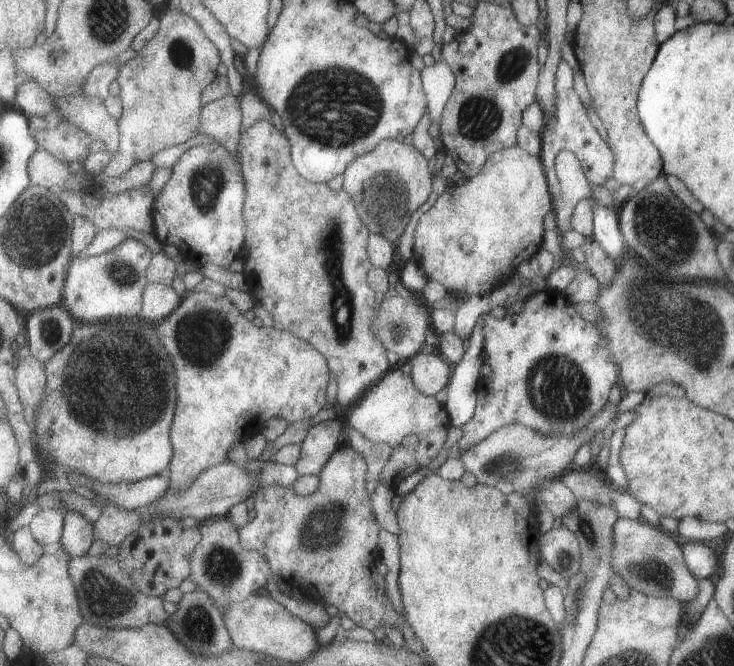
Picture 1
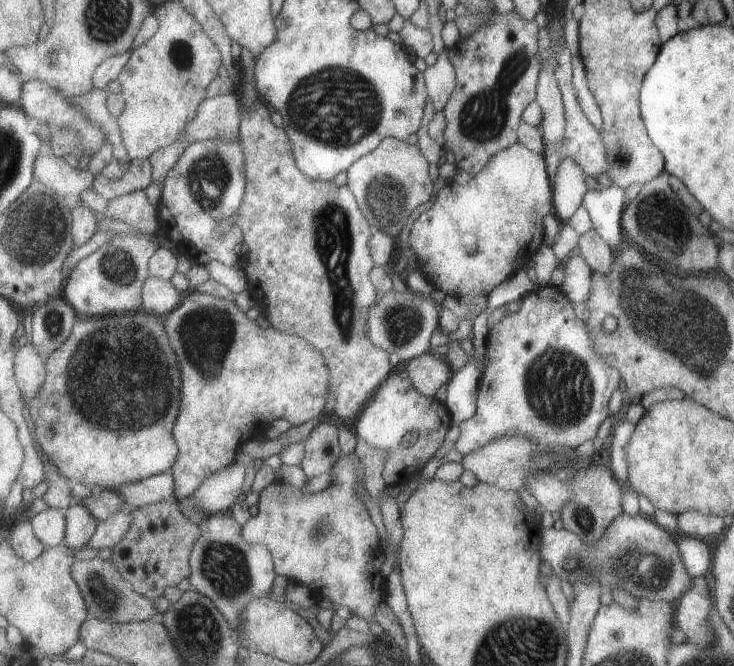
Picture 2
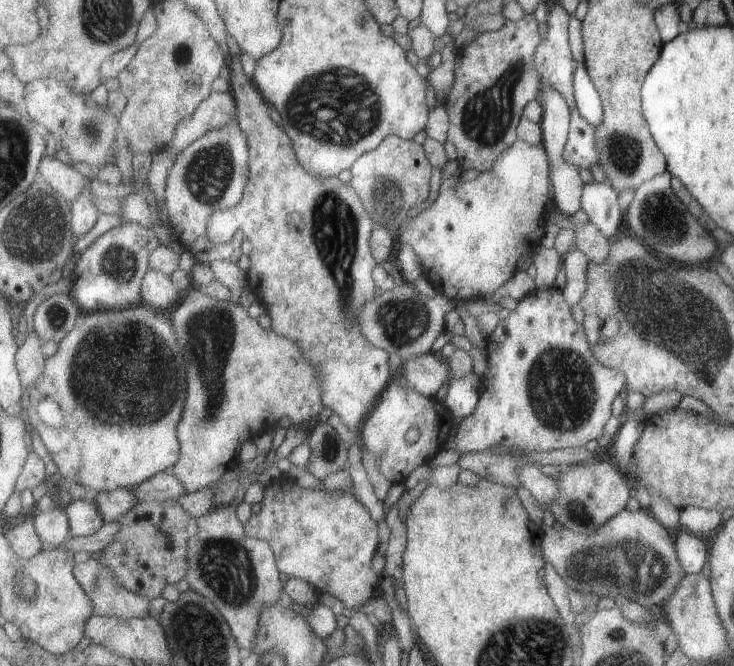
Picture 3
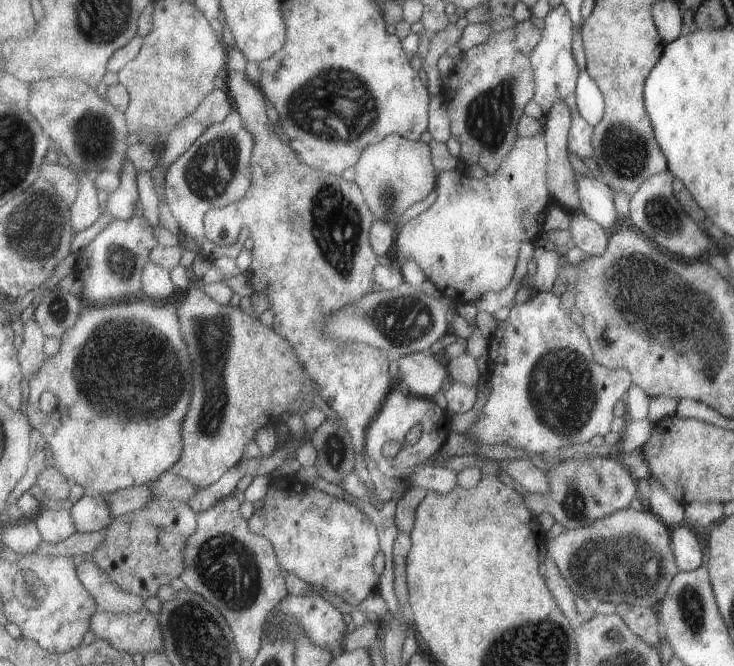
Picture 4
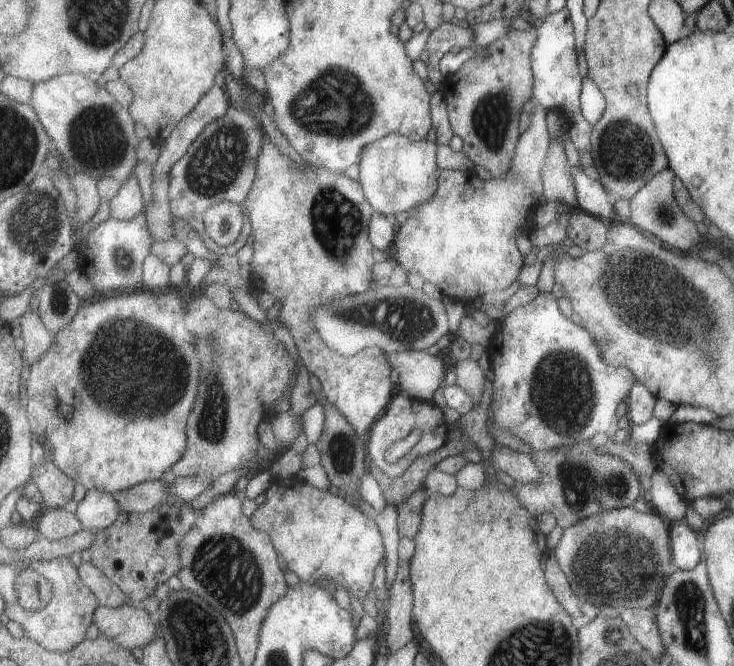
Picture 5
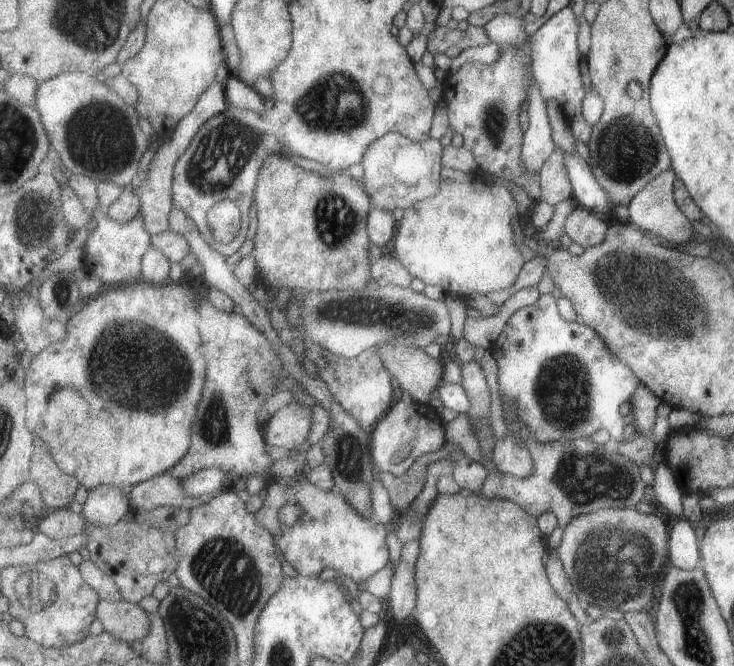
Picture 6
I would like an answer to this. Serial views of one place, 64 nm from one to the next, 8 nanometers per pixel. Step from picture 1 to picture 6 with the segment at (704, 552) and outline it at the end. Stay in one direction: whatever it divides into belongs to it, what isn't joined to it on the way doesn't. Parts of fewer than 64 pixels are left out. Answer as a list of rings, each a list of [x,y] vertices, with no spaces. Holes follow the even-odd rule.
[[[677,520],[669,530],[669,566],[691,572],[701,566],[695,528],[687,520]]]

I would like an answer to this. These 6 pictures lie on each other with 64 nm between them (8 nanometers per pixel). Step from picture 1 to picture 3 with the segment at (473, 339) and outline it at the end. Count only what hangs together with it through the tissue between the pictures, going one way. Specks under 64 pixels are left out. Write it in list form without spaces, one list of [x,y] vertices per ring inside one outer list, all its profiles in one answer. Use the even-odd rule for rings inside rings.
[[[469,372],[467,376],[463,376],[459,380],[451,378],[447,400],[443,404],[447,408],[451,408],[453,416],[463,420],[475,412],[479,394],[481,394],[481,378],[473,372]]]

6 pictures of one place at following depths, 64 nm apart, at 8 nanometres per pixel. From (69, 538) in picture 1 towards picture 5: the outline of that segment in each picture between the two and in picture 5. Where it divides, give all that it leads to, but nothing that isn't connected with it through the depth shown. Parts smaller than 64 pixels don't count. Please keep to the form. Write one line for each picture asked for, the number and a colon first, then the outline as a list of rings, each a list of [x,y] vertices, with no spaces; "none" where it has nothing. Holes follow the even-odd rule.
2: [[[73,504],[67,510],[67,546],[77,550],[85,550],[91,540],[95,538],[95,532],[99,528],[99,520],[93,516],[93,512],[89,512],[87,506]]]
3: [[[79,500],[79,502],[73,502],[67,510],[69,510],[73,538],[93,536],[101,532],[101,528],[107,524],[105,516],[101,516],[101,510],[97,508],[95,502]]]
4: [[[97,494],[93,498],[83,496],[77,504],[73,504],[71,514],[73,514],[73,520],[81,534],[103,532],[105,528],[111,528],[115,522],[111,508],[103,494]]]
5: [[[87,490],[85,500],[77,506],[77,516],[83,522],[83,530],[101,530],[111,528],[121,518],[119,502],[115,494],[101,492],[101,490]]]

